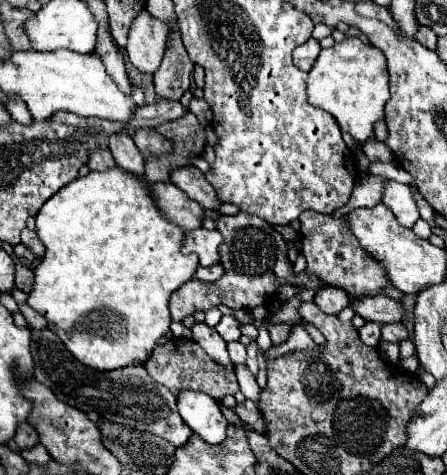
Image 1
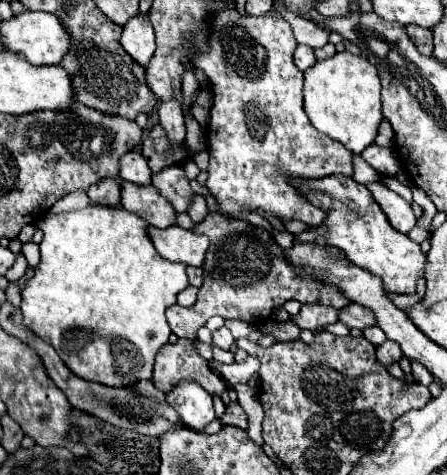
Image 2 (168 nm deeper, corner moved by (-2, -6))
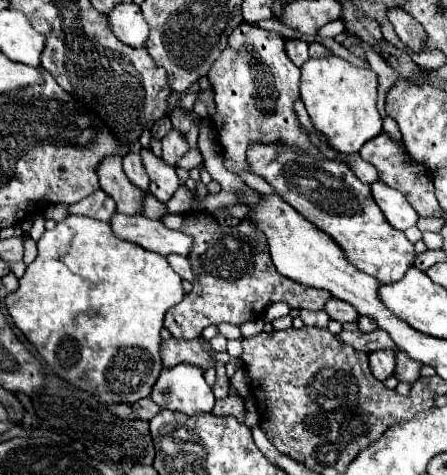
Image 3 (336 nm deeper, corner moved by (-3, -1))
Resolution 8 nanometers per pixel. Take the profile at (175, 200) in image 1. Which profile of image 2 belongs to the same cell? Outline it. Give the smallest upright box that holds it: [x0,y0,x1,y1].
[121,180,175,228]

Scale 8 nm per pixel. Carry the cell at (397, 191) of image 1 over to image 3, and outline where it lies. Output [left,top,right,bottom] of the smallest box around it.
[370,181,418,229]

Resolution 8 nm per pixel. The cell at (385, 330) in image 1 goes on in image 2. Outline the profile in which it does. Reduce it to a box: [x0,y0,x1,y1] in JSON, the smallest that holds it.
[377,340,401,366]

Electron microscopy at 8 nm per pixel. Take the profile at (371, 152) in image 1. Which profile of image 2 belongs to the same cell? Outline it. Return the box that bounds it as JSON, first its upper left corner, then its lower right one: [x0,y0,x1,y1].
[361,144,399,176]

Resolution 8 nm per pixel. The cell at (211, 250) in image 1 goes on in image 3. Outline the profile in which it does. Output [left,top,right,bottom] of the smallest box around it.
[110,213,194,257]

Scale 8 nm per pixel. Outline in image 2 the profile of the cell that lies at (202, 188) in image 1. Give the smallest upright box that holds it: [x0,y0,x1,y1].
[153,166,195,212]

